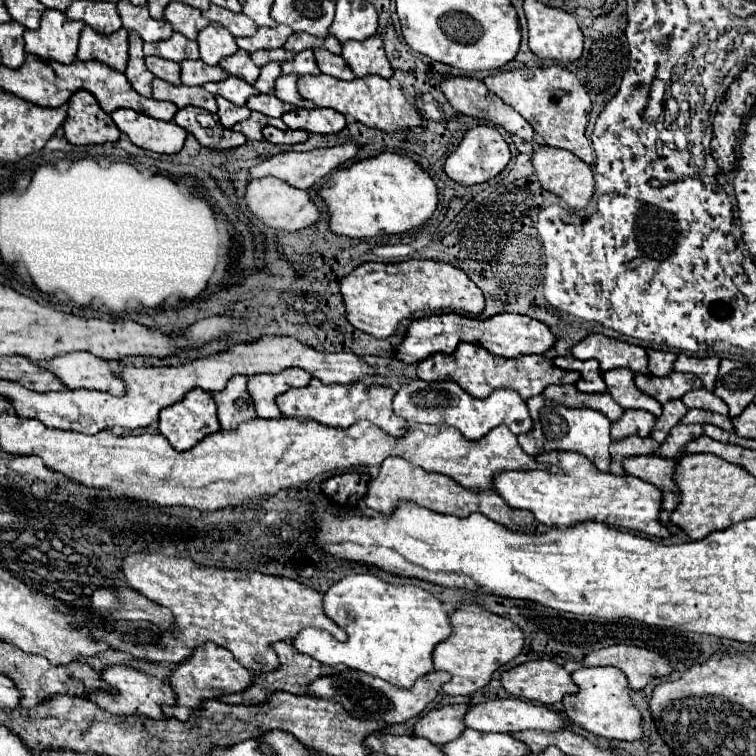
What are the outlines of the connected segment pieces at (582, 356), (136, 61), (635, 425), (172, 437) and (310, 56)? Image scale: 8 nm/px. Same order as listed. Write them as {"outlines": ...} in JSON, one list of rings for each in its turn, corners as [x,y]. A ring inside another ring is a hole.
{"outlines":[[[[588,334],[574,348],[572,356],[578,360],[598,360],[600,370],[630,368],[632,372],[648,374],[648,354],[642,346],[628,344],[622,340],[606,338],[604,334]]],[[[128,32],[128,42],[130,42],[130,60],[128,60],[128,68],[126,68],[126,76],[128,82],[132,84],[132,88],[142,94],[142,96],[150,96],[152,94],[152,72],[144,66],[144,52],[142,52],[142,38],[136,32]]],[[[626,410],[618,422],[610,424],[612,440],[620,440],[632,434],[650,436],[650,430],[656,422],[656,416],[646,410]]],[[[202,388],[190,390],[180,402],[160,410],[160,432],[180,452],[194,448],[200,440],[218,430],[216,404]]],[[[302,50],[292,60],[282,62],[282,74],[318,74],[318,66],[314,62],[314,50]]]]}

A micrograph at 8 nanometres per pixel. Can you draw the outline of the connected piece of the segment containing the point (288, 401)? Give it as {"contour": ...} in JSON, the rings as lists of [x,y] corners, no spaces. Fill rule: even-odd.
{"contour":[[[312,378],[304,388],[292,388],[276,398],[276,406],[280,408],[282,416],[302,416],[316,420],[326,426],[334,428],[348,428],[360,420],[370,420],[378,428],[382,428],[390,436],[404,436],[408,430],[408,422],[392,412],[392,398],[394,390],[386,386],[364,386],[362,382],[356,384],[322,384],[320,380]]]}

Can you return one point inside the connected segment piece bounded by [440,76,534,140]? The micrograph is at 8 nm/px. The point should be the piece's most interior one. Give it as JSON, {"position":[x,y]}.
{"position":[469,96]}

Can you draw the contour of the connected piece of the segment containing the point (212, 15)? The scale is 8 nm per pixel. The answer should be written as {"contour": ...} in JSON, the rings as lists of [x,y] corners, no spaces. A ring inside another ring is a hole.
{"contour":[[[214,4],[204,12],[204,16],[206,16],[210,22],[218,22],[218,24],[222,24],[224,28],[228,28],[236,38],[238,38],[238,36],[252,36],[252,34],[258,30],[258,26],[256,26],[248,16],[244,16],[244,14],[234,14],[234,12],[230,12],[230,10],[224,10],[224,8],[214,6]]]}

